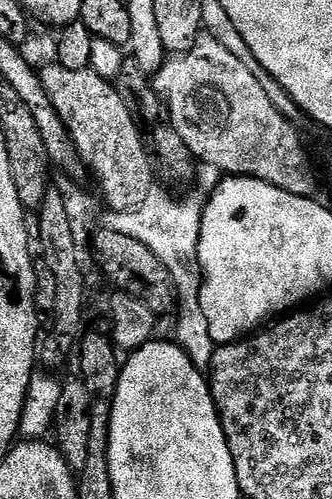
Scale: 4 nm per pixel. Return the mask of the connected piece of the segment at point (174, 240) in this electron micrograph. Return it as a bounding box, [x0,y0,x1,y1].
[114,163,224,371]

